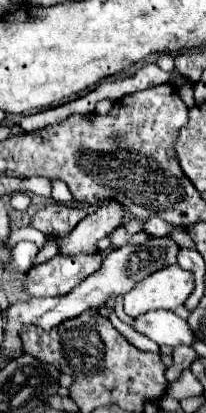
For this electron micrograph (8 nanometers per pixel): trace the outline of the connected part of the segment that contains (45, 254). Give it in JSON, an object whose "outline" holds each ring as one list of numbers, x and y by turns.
{"outline":[[49,236,49,240,34,259,32,267,44,263,59,252,58,245,52,239,53,236]]}

